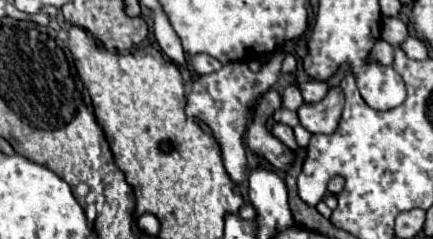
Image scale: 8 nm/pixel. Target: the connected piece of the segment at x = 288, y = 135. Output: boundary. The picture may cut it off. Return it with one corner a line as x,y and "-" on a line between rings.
275,123
273,129
271,129
273,137
277,137
281,143
285,143
289,149
297,149
297,143
295,143
295,137
293,137
293,129
289,125
283,125
283,123

